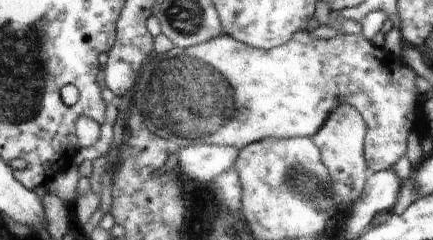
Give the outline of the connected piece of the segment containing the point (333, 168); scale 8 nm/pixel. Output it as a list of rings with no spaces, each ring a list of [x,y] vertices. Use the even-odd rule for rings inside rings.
[[[340,103],[338,109],[330,111],[324,125],[311,137],[312,143],[318,147],[321,161],[328,169],[330,184],[335,197],[338,198],[336,207],[344,209],[350,207],[357,199],[369,174],[364,157],[364,140],[366,135],[366,123],[362,115],[346,103]]]

